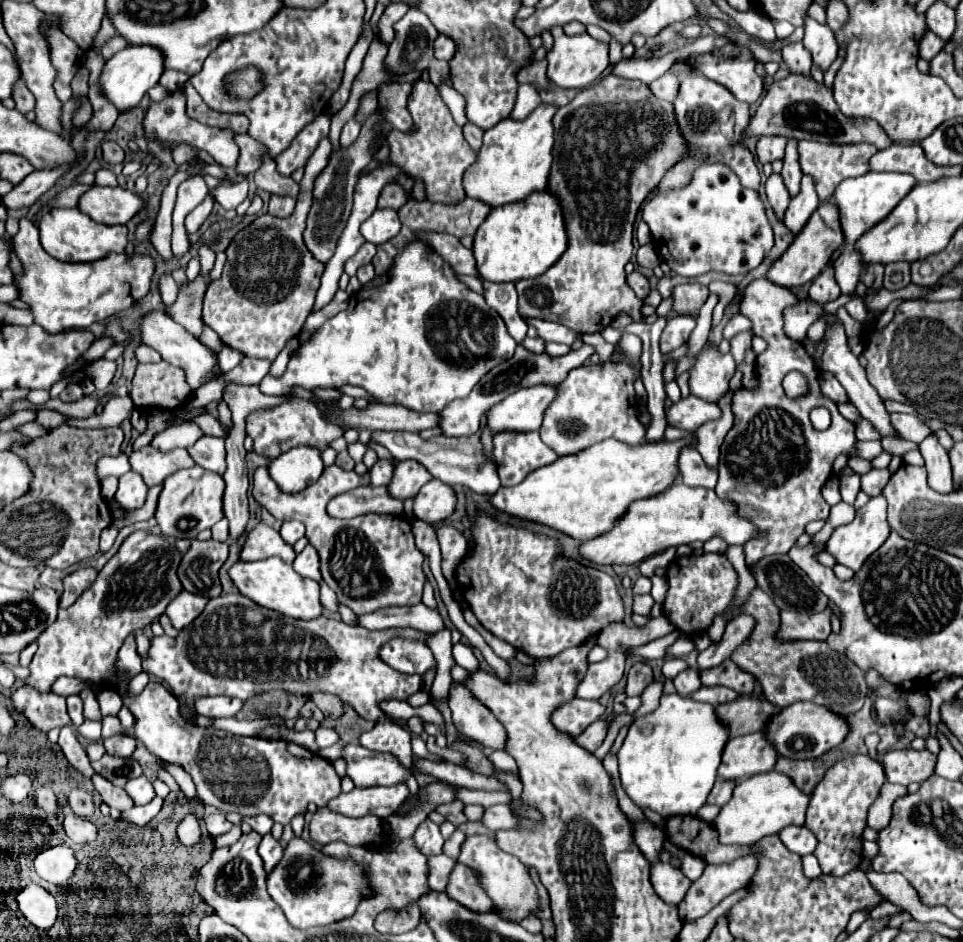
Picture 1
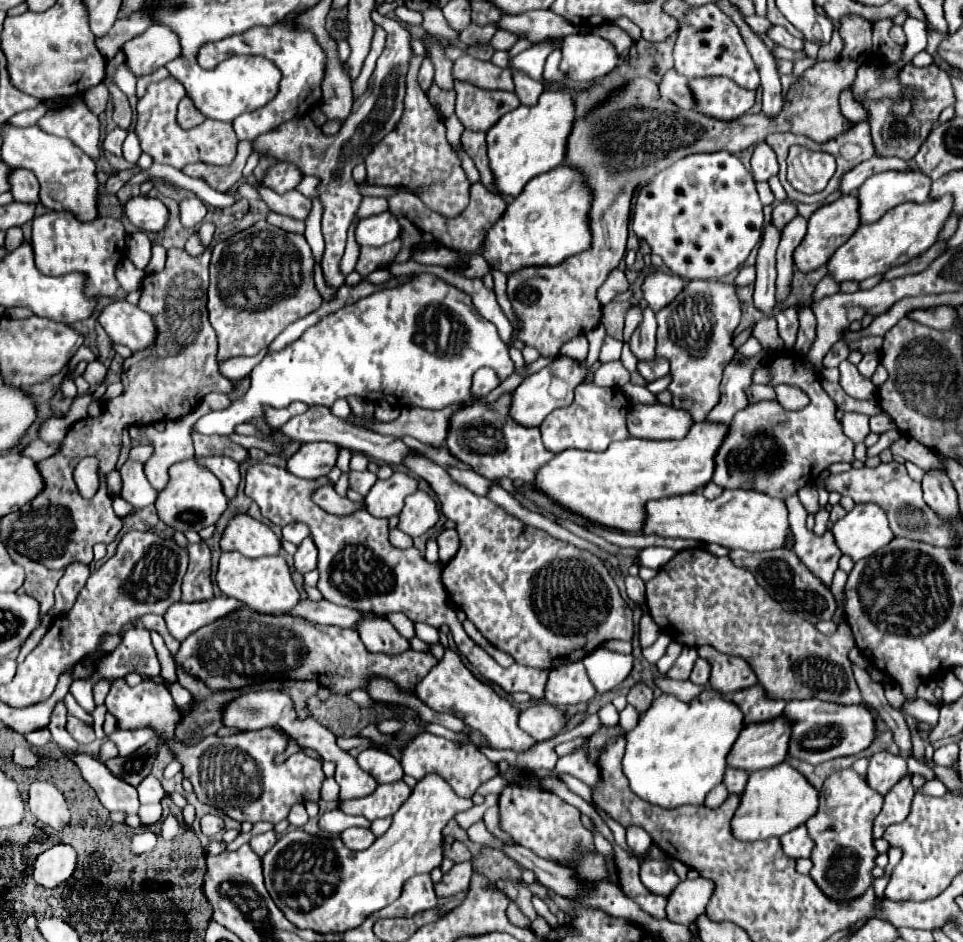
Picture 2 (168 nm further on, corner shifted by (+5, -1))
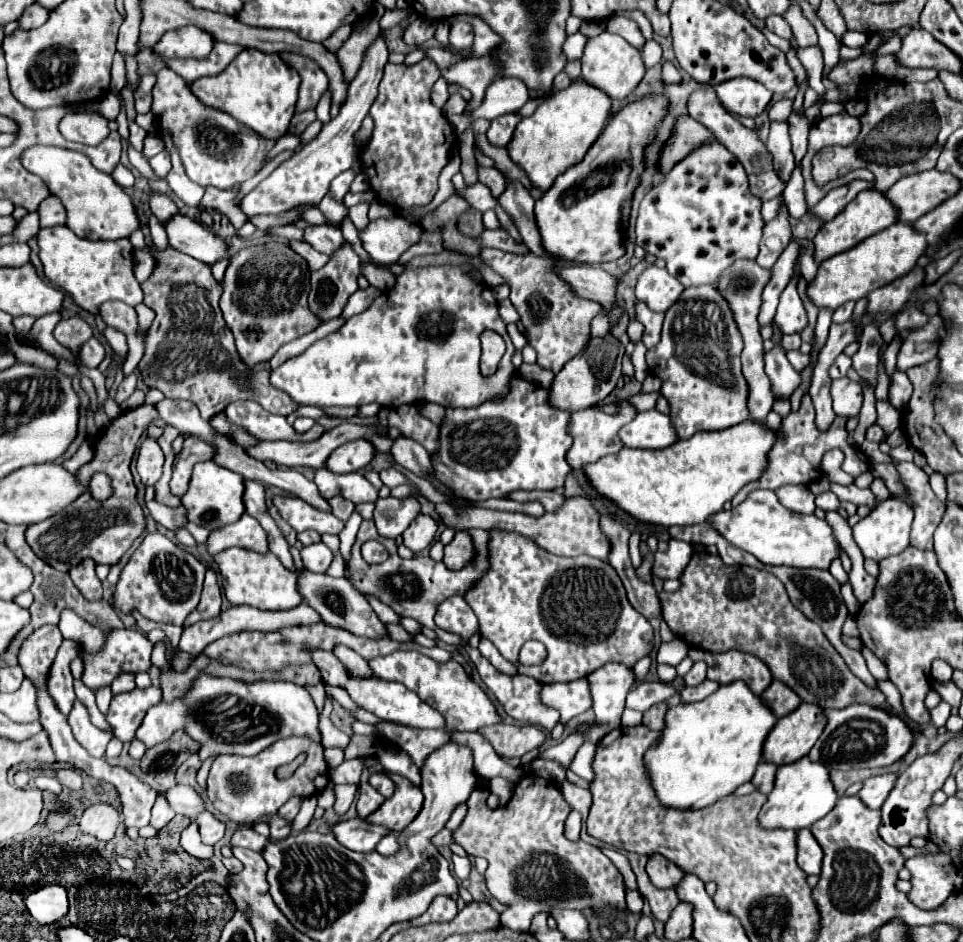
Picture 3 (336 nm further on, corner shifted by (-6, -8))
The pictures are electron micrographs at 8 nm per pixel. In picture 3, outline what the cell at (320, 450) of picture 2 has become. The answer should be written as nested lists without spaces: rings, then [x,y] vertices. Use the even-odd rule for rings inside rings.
[[[355,439],[351,443],[341,445],[339,449],[335,449],[325,467],[333,473],[351,473],[351,471],[359,471],[363,467],[367,467],[375,455],[375,447],[371,445],[371,441],[367,439]]]

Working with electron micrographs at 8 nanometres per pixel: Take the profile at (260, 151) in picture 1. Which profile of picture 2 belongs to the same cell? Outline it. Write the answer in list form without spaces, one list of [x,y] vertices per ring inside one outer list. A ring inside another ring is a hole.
[[[386,18],[386,24],[390,28],[384,28],[388,38],[386,38],[386,48],[382,52],[382,56],[378,58],[376,62],[376,68],[368,80],[368,88],[362,96],[358,96],[354,100],[354,108],[352,108],[352,114],[348,116],[348,120],[344,122],[344,126],[340,128],[338,134],[334,136],[324,136],[320,132],[318,126],[314,126],[314,122],[310,120],[310,116],[302,116],[302,118],[294,118],[290,122],[284,122],[282,126],[278,126],[276,130],[268,132],[268,134],[260,134],[258,138],[252,140],[252,152],[260,154],[260,158],[272,158],[276,162],[292,162],[294,166],[298,166],[298,170],[304,174],[304,176],[316,176],[320,180],[318,184],[318,200],[324,208],[322,212],[322,234],[324,234],[324,240],[326,240],[326,252],[324,252],[324,258],[322,258],[322,270],[326,274],[330,274],[330,280],[326,280],[328,284],[332,286],[342,286],[344,284],[344,276],[338,272],[338,262],[344,254],[344,246],[346,246],[346,232],[348,232],[348,226],[352,224],[352,220],[356,218],[356,210],[362,202],[362,194],[358,190],[358,182],[352,178],[352,156],[366,156],[372,146],[376,146],[376,142],[380,142],[380,138],[384,138],[388,132],[392,132],[396,128],[396,122],[400,122],[400,114],[402,114],[402,102],[404,102],[404,82],[406,82],[406,74],[408,74],[408,58],[412,58],[414,50],[410,46],[410,40],[412,40],[412,32],[408,28],[404,28],[398,20],[394,18]]]

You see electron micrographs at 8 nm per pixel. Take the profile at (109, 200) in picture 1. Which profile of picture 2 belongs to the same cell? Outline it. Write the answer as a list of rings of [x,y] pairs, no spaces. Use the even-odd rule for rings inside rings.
[[[134,196],[124,204],[124,216],[142,232],[162,230],[168,222],[166,206],[152,196]]]

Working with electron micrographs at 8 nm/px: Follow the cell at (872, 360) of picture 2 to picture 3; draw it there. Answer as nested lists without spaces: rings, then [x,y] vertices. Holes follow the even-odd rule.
[[[879,401],[877,403],[877,425],[885,431],[885,437],[889,437],[899,427],[899,411],[893,405]]]

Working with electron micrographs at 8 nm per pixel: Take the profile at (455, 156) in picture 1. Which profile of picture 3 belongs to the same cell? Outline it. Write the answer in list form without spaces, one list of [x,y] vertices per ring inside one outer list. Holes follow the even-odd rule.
[[[423,59],[411,67],[387,63],[379,85],[379,97],[371,107],[375,129],[361,149],[363,173],[371,189],[377,193],[377,199],[389,203],[403,219],[417,225],[421,223],[421,215],[409,215],[407,211],[411,211],[411,207],[425,207],[433,201],[433,195],[437,193],[437,177],[447,165],[453,143],[457,141],[443,111],[429,99],[431,87],[437,79],[439,69],[431,59]]]

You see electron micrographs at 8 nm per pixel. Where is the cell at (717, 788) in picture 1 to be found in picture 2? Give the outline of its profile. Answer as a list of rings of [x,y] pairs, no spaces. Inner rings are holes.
[[[726,768],[722,784],[728,788],[728,794],[742,794],[742,790],[746,786],[746,780],[748,780],[748,772]]]

